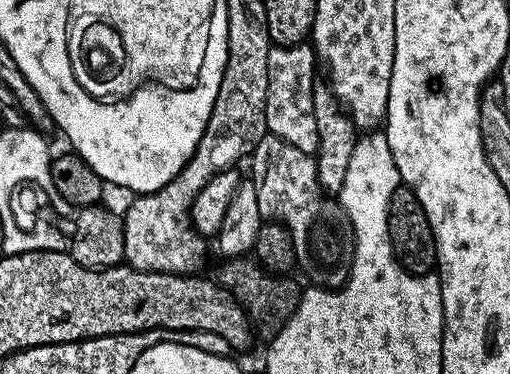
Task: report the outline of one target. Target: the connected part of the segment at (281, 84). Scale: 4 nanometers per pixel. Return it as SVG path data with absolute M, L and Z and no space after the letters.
M306 41L296 46L272 45L269 52L269 92L265 100L265 120L270 133L281 140L293 144L293 148L301 148L301 152L314 155L319 149L317 136L317 116L313 116L313 83L316 81L315 51Z

